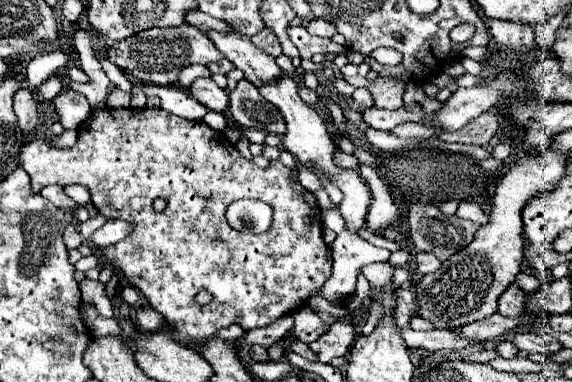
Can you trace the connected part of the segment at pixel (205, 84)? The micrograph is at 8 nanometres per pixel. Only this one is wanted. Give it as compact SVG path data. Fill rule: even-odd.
M197 79L191 87L189 87L191 95L203 103L207 109L217 111L217 113L225 113L229 107L229 97L227 93L213 81L213 79Z

